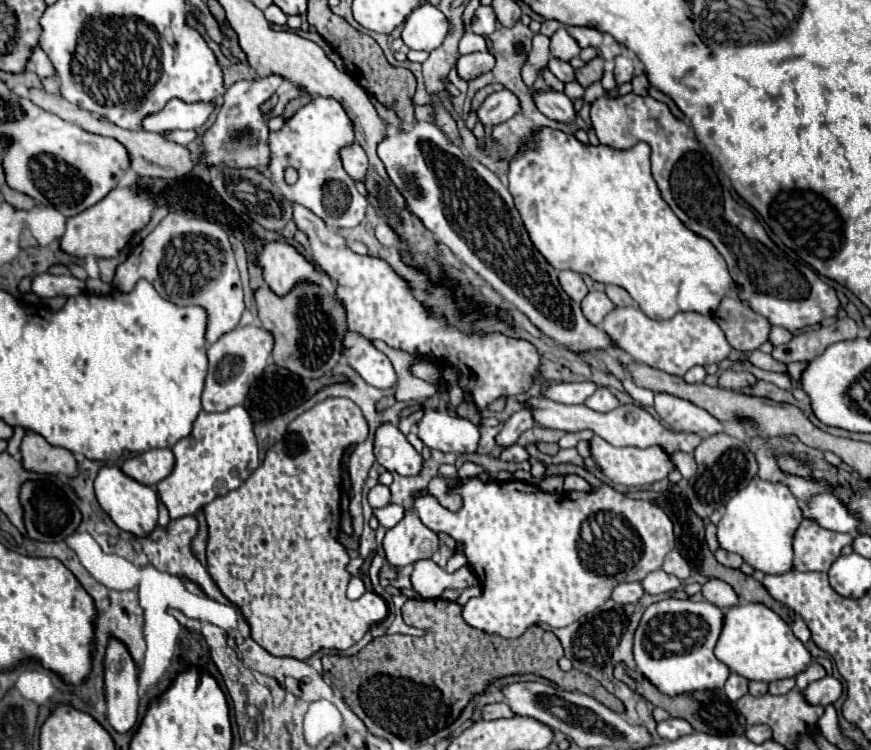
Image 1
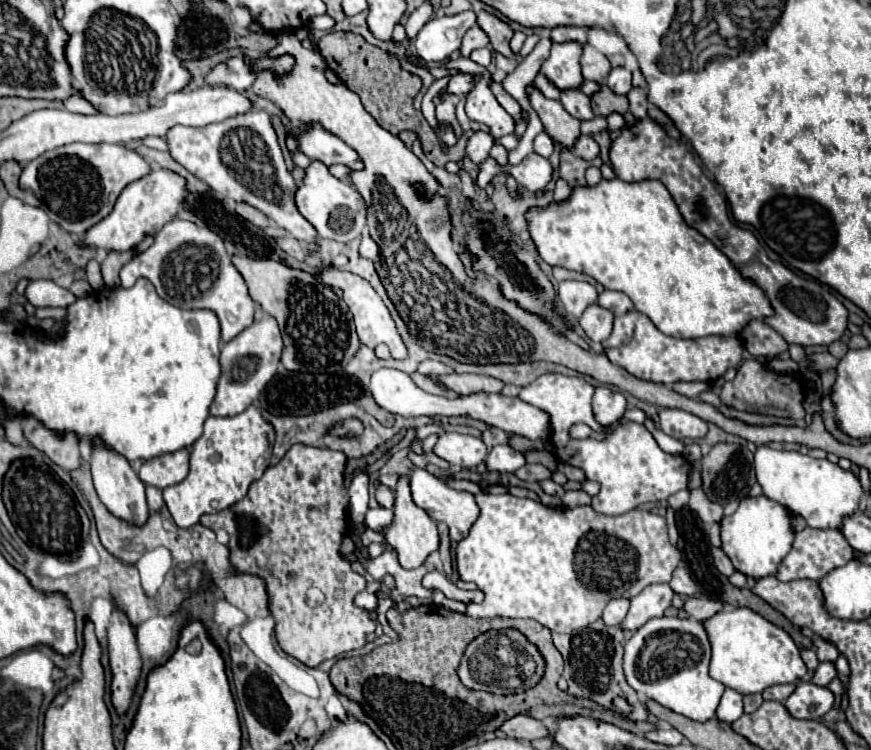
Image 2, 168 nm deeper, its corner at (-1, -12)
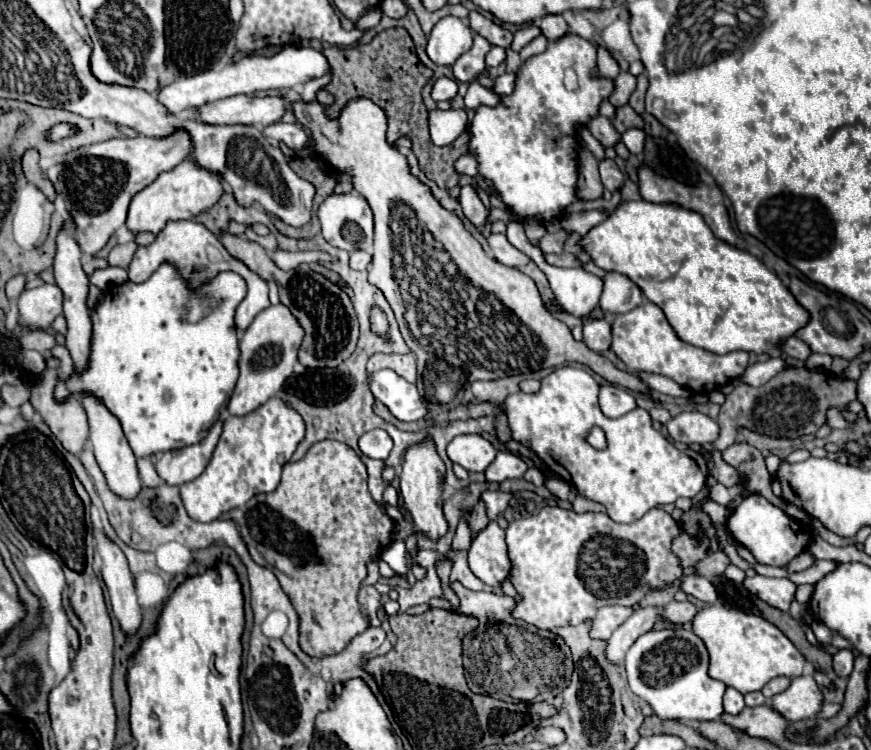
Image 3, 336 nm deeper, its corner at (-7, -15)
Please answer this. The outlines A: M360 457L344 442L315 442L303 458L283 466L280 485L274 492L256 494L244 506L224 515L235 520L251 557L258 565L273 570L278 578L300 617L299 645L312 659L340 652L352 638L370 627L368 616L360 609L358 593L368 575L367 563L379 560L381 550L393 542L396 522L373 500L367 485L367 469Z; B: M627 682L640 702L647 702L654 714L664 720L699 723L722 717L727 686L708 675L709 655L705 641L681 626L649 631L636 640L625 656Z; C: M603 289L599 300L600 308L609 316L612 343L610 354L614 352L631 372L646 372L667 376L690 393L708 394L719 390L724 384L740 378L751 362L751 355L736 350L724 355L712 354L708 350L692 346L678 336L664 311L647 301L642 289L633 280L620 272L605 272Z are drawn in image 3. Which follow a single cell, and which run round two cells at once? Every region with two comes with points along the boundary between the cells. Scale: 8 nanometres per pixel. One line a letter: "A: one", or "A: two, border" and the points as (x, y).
A: one
B: one
C: two, border (646, 301), (628, 311), (609, 316)

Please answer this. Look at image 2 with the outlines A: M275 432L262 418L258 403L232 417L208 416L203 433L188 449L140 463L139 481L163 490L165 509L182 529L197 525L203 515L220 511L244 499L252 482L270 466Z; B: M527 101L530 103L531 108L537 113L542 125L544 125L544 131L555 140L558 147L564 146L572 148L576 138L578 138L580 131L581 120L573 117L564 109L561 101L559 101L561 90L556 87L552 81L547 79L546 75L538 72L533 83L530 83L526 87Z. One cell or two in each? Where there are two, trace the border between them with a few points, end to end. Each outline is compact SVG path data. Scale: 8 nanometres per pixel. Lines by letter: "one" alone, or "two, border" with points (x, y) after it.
A: two, border (187, 449), (187, 475), (182, 480), (167, 486), (163, 490)
B: two, border (533, 84), (546, 96), (558, 100)

